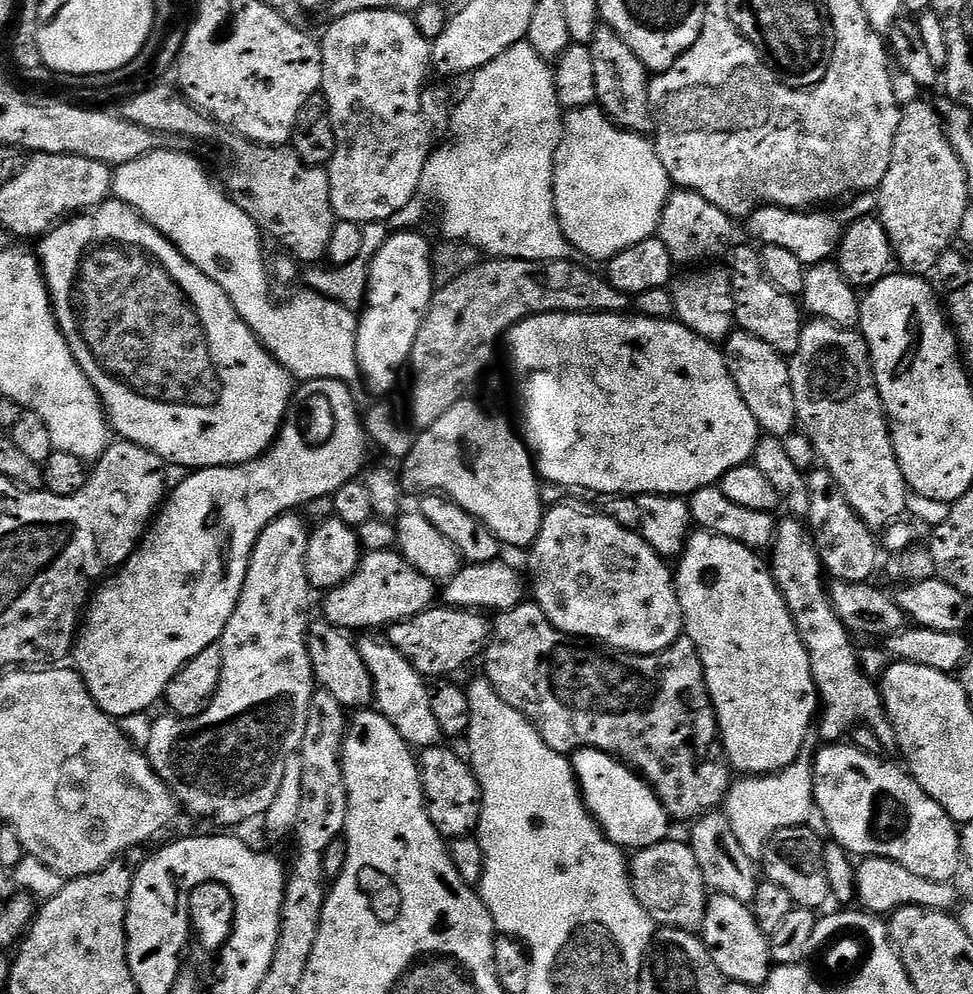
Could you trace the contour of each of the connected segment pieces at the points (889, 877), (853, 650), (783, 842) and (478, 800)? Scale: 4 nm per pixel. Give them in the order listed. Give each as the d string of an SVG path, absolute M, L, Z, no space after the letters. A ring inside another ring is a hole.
M869 856L859 861L856 868L856 895L863 911L884 918L898 911L899 908L918 906L929 908L935 912L951 913L957 907L955 883L942 880L918 878L918 874L910 874L906 866L893 860Z
M784 518L777 523L776 538L770 549L770 571L776 580L778 590L798 626L798 634L810 654L810 666L814 674L816 683L816 695L822 701L822 707L818 712L818 732L824 742L840 742L851 737L857 728L866 727L870 729L882 742L885 753L891 754L897 751L896 735L894 726L884 713L884 697L880 694L880 689L874 683L873 677L865 675L860 667L860 657L858 648L852 645L853 637L848 631L848 627L838 618L838 614L832 609L832 597L829 585L824 585L826 573L824 565L820 563L820 555L816 549L816 543L812 540L811 531L799 519Z
M808 826L787 828L775 836L764 851L762 872L767 880L774 882L774 886L782 886L797 906L820 910L830 900L832 891L826 876L825 841L819 840L810 829Z
M437 746L421 751L418 756L420 781L424 787L424 803L441 836L449 841L461 836L471 836L479 829L482 814L482 794L480 784L472 773L469 761L445 746Z

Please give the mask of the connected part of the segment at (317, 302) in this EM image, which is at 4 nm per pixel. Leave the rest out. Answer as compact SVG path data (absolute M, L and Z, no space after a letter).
M168 151L151 152L134 162L119 165L112 179L115 199L131 206L142 219L150 222L150 226L157 228L188 261L198 266L198 270L202 270L206 278L218 282L218 286L222 286L222 290L230 298L234 310L238 310L238 314L260 339L264 349L297 381L355 381L360 374L356 349L357 313L338 302L327 300L315 290L307 290L308 292L300 292L297 296L290 297L288 304L275 304L272 301L272 292L268 289L270 268L267 263L264 265L265 241L259 226L252 221L250 214L246 214L246 210L239 208L228 197L217 181L215 184L204 173L203 166L194 157Z

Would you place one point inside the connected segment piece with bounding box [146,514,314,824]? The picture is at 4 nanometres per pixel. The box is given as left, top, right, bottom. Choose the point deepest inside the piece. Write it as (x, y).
(228, 762)

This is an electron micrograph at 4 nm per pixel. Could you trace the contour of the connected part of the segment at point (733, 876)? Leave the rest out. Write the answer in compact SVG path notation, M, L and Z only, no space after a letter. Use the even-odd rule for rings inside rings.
M717 810L701 816L691 825L690 843L694 850L694 858L698 858L698 866L702 870L702 878L713 893L721 892L730 898L738 898L738 902L751 905L758 894L758 886L762 883L757 861L738 842L734 834L734 826L730 826L727 815Z

